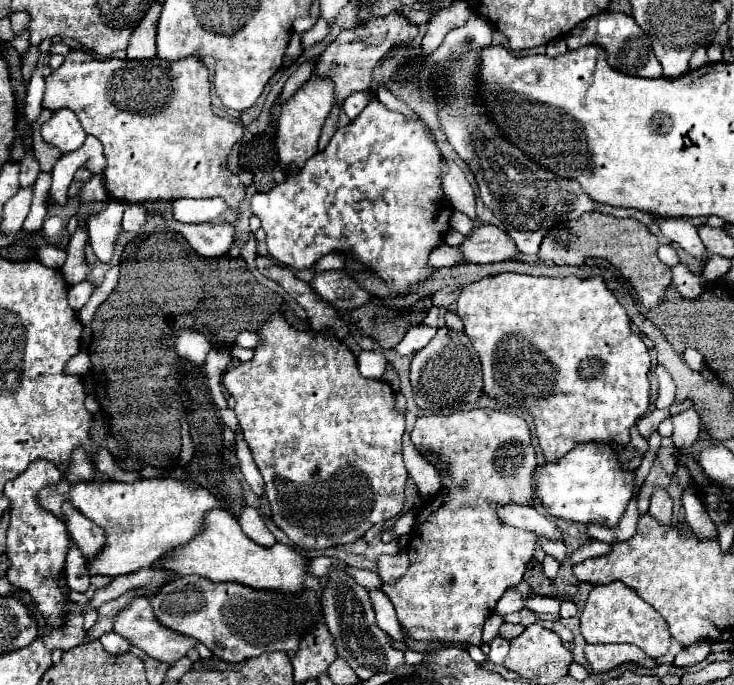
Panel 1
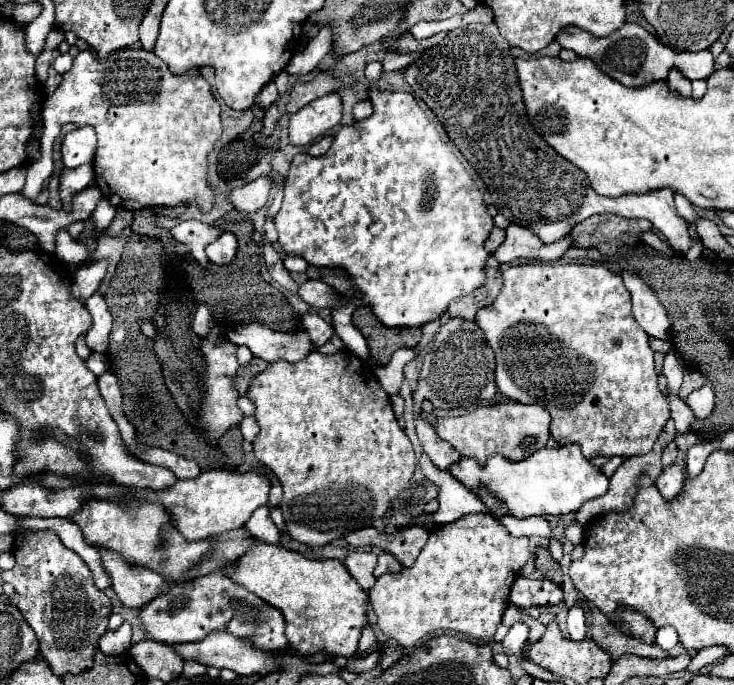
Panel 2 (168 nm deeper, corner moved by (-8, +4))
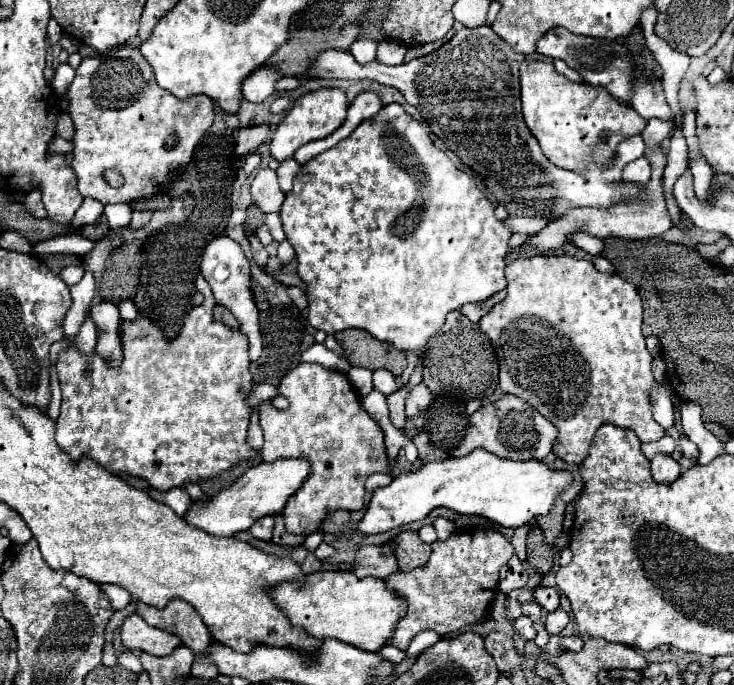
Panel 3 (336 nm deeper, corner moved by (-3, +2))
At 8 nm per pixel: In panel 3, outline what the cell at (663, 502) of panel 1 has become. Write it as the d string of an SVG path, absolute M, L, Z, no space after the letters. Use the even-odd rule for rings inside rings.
M655 455L651 459L651 475L657 483L673 483L681 475L679 463L671 455Z

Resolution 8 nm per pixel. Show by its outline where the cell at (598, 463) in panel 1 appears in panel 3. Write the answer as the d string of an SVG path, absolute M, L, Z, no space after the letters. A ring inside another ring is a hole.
M475 449L467 457L427 463L415 473L401 473L387 487L373 493L359 531L373 535L423 519L431 509L443 505L461 515L483 515L501 527L523 527L539 515L549 515L555 501L573 485L573 473L551 469L543 461L515 461L497 457L485 449Z

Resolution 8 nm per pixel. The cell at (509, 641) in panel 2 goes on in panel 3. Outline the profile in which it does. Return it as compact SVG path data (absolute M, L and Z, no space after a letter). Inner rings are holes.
M521 615L513 621L513 631L515 635L519 635L521 639L535 639L535 629L533 629L533 623L529 617Z

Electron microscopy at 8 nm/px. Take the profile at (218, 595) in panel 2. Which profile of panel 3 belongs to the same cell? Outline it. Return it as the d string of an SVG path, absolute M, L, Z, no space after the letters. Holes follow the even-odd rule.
M135 613L123 621L121 639L127 649L141 649L157 657L169 655L177 645L181 645L181 639L177 639L177 635L169 635L169 631L151 627L143 617Z

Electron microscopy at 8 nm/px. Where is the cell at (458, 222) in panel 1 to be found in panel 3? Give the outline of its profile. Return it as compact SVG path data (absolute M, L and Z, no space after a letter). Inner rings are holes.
M537 215L537 217L507 217L503 223L505 223L507 227L511 227L513 233L525 233L525 235L531 235L531 233L541 231L549 221Z

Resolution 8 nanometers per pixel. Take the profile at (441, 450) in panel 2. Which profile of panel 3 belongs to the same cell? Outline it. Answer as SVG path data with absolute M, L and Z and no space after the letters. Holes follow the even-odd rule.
M419 383L417 387L413 387L407 397L407 407L405 407L407 419L417 419L421 415L421 411L425 411L425 407L429 407L431 401L433 401L433 395L429 393L425 383Z

